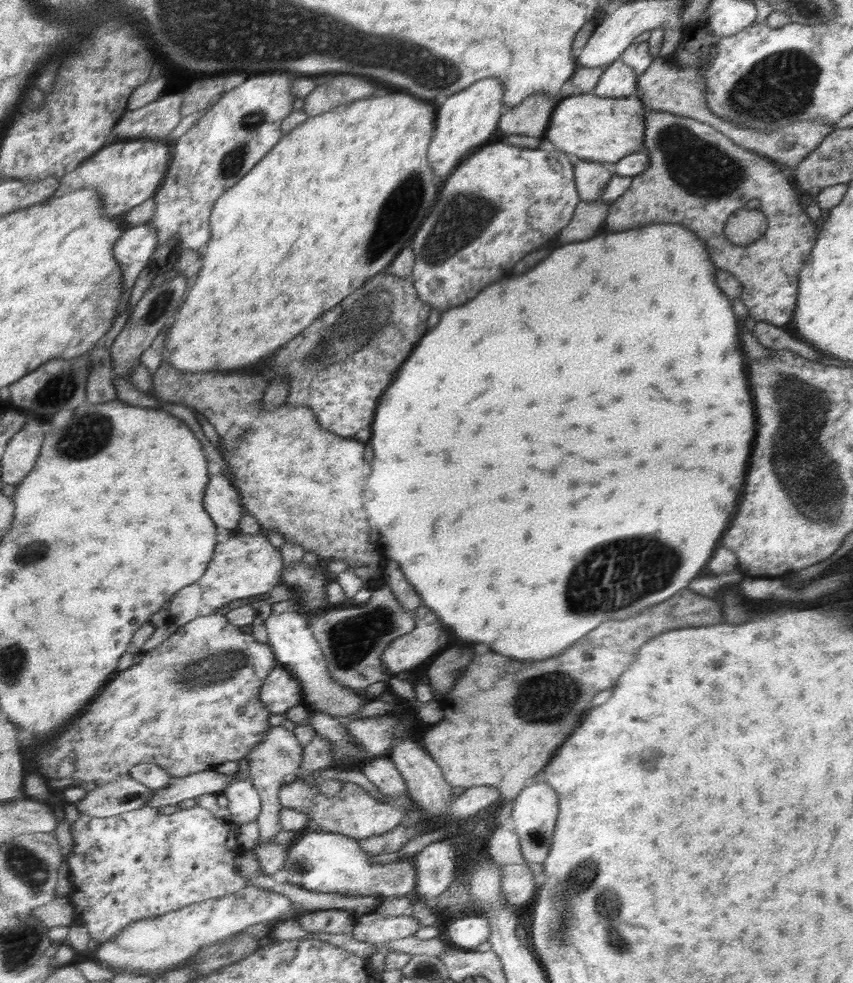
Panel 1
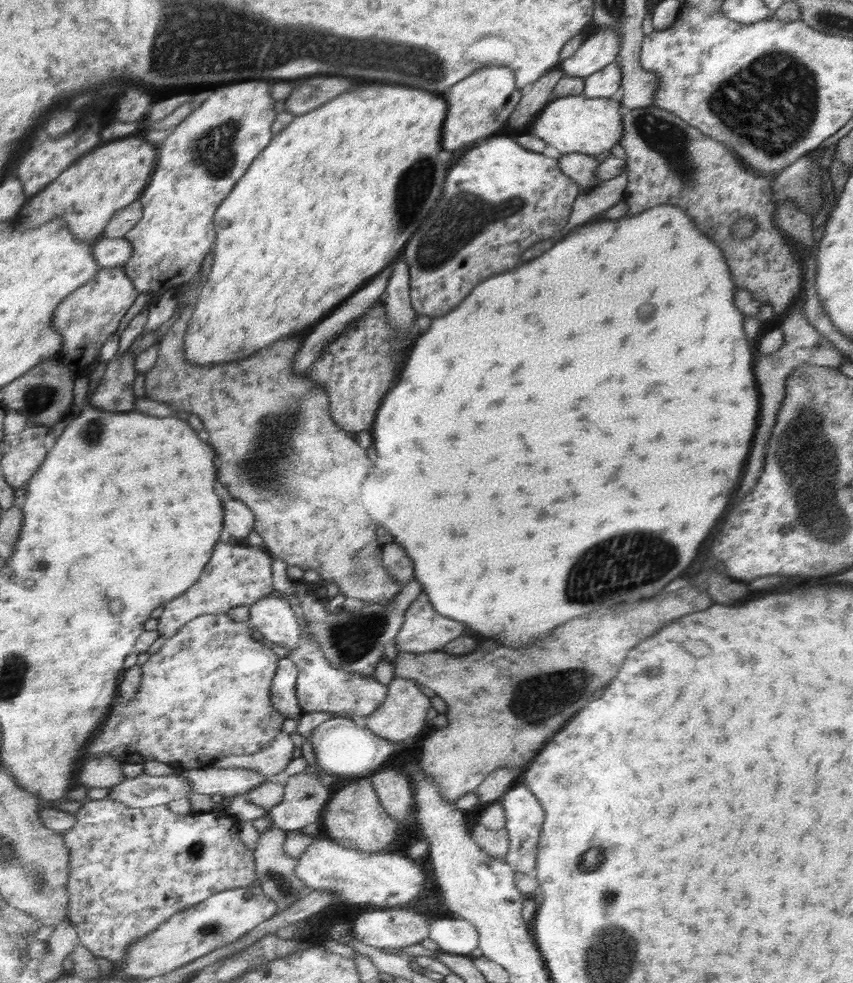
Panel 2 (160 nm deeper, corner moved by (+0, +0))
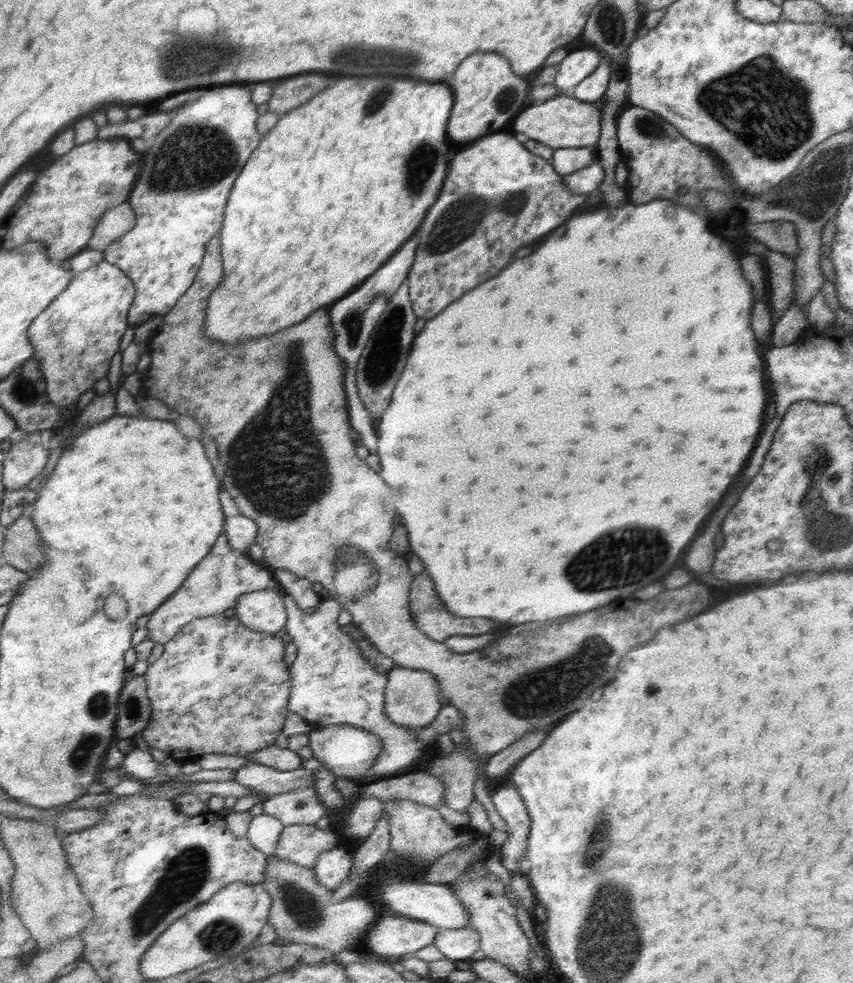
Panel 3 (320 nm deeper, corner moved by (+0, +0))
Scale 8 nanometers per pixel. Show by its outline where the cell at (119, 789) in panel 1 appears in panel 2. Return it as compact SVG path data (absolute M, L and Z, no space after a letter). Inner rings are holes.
M143 773L112 786L106 799L121 802L130 808L146 808L190 797L193 794L191 788L192 785L180 775L152 776Z

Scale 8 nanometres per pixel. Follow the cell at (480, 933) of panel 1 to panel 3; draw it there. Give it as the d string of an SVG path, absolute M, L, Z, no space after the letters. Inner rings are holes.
M470 926L454 930L440 929L433 942L448 960L469 960L480 949L479 934Z

